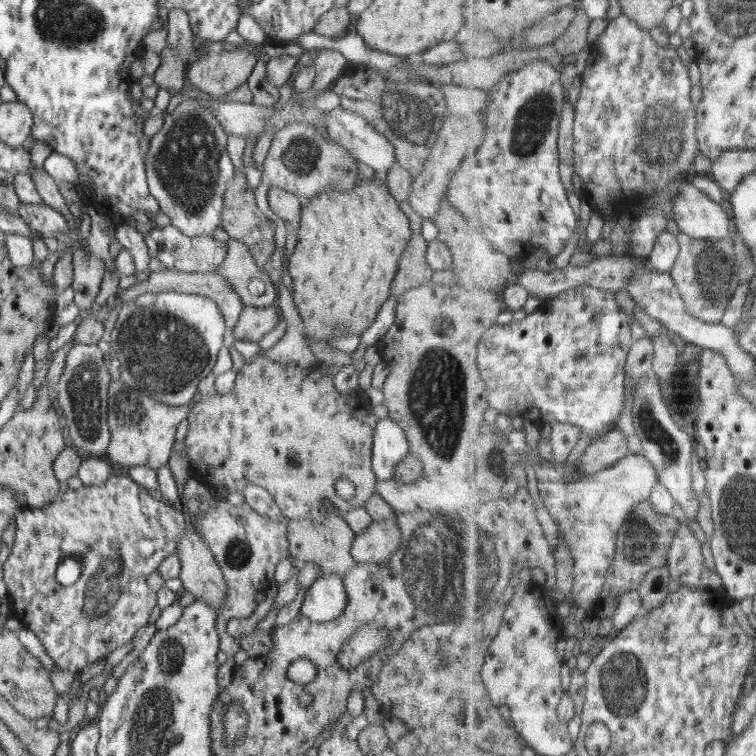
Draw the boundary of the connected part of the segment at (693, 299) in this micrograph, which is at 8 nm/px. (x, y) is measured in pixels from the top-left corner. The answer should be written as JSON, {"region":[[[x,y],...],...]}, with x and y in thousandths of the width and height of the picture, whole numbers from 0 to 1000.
{"region":[[[901,307],[901,340],[888,360],[909,397],[911,413],[939,427],[956,427],[975,384],[980,380],[975,324],[968,316],[926,316]]]}

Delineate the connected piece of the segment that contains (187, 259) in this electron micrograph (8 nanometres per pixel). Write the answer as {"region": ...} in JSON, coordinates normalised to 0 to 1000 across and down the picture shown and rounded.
{"region":[[[228,298],[201,302],[189,316],[196,327],[196,336],[201,341],[209,341],[216,357],[222,358],[233,356],[247,361],[283,362],[300,337],[300,328],[291,319],[286,319],[282,311],[246,312],[237,302]]]}

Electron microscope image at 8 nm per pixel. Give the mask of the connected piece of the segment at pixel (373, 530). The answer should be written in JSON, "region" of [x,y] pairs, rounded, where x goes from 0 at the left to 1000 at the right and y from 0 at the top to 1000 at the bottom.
{"region":[[[524,677],[508,689],[493,689],[478,705],[470,708],[464,734],[472,745],[512,742],[530,721],[530,704],[522,688]]]}

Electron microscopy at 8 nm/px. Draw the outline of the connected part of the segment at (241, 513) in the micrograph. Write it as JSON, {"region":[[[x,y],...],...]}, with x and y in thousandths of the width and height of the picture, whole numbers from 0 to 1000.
{"region":[[[294,661],[272,679],[262,679],[253,684],[246,679],[249,692],[255,694],[259,690],[266,701],[267,712],[274,717],[286,743],[291,747],[296,767],[303,778],[299,786],[296,800],[286,808],[287,820],[284,823],[286,836],[290,844],[290,856],[300,866],[300,873],[290,878],[288,915],[294,917],[304,906],[311,881],[311,865],[319,858],[315,848],[299,836],[299,820],[304,817],[328,817],[333,807],[339,807],[339,788],[344,780],[356,778],[365,747],[370,741],[376,741],[382,734],[380,693],[382,688],[356,688],[351,683],[333,675],[324,664],[317,671]]]}

